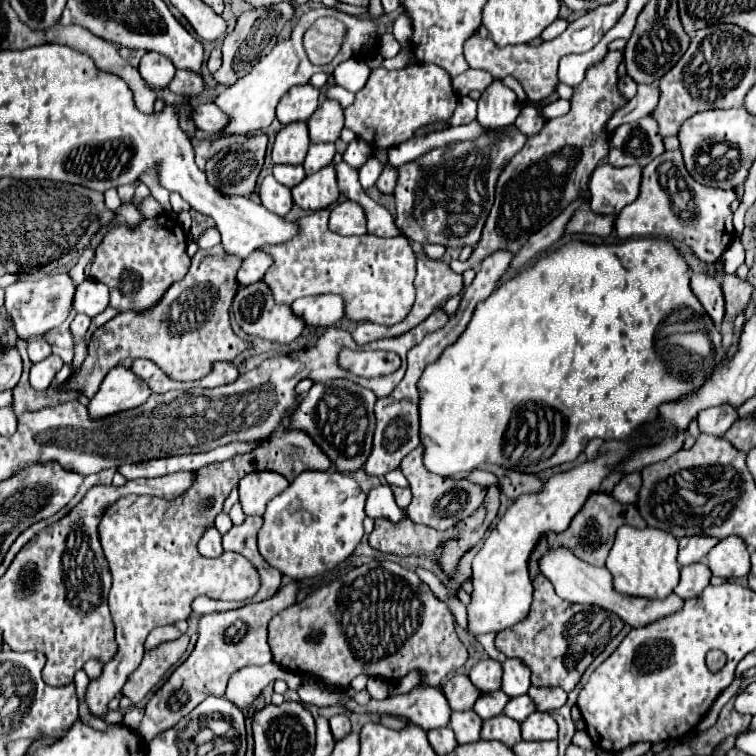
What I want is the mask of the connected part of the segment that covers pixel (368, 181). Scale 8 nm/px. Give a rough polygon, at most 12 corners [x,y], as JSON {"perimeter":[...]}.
{"perimeter":[[375,156],[359,168],[359,180],[365,190],[375,186],[383,170]]}

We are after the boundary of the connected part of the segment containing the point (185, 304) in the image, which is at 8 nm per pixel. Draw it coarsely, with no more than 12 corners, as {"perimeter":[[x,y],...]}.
{"perimeter":[[197,250],[151,312],[101,326],[65,386],[147,358],[201,380],[251,348],[229,320],[241,258]]}

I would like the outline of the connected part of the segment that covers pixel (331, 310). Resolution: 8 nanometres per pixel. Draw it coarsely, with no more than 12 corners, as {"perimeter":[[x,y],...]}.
{"perimeter":[[337,294],[297,298],[291,304],[309,326],[333,326],[345,316]]}

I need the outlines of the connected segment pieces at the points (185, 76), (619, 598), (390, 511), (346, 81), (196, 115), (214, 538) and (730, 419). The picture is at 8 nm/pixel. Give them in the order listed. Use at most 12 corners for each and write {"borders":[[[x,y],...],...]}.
{"borders":[[[177,70],[167,88],[189,98],[203,90],[201,74]],[[567,548],[549,550],[541,572],[563,600],[601,606],[633,628],[683,606],[677,594],[637,598],[613,588],[607,568]],[[387,484],[369,490],[367,516],[399,520],[395,504]],[[363,60],[341,62],[333,78],[349,92],[359,92],[371,74]],[[213,102],[191,112],[199,130],[221,134],[229,116]],[[215,526],[203,532],[198,551],[206,558],[223,553],[222,535]],[[727,404],[697,418],[699,432],[721,438],[737,418]]]}

